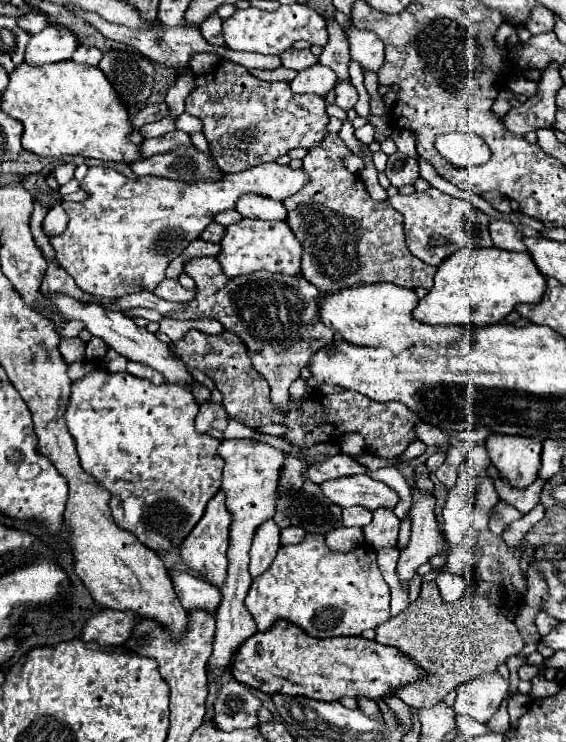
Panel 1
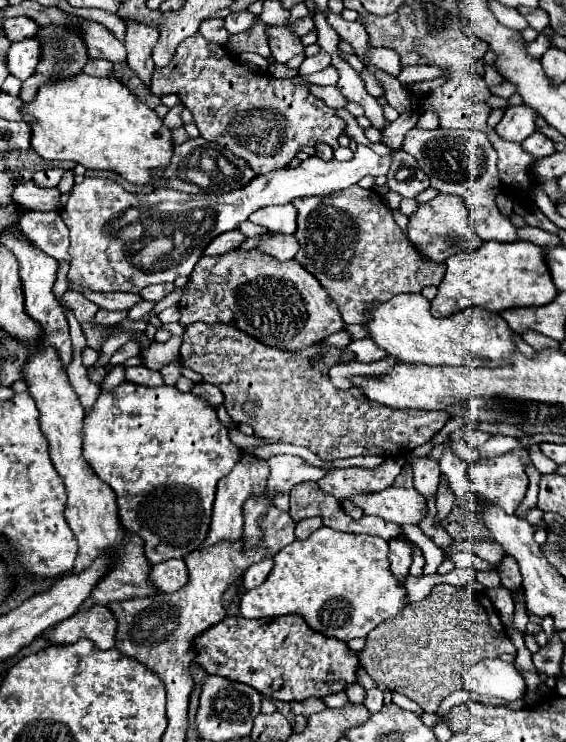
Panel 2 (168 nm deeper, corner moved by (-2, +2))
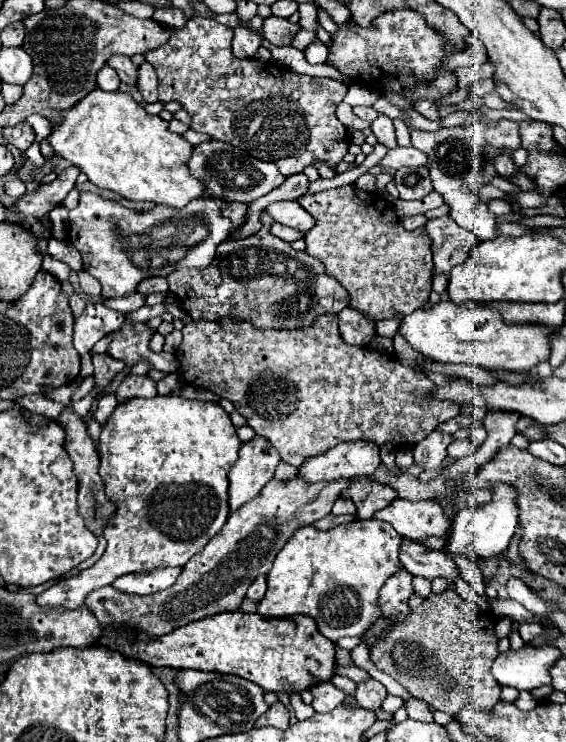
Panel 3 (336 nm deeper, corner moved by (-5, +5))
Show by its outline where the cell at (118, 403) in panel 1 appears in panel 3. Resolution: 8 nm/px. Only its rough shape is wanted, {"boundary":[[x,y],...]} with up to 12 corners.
{"boundary":[[212,401],[118,405],[98,563],[38,595],[76,609],[184,567],[230,515],[242,441]]}

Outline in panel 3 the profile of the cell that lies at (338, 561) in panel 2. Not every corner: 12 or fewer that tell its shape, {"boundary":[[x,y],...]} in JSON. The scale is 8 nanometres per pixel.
{"boundary":[[380,519],[302,527],[266,575],[264,617],[334,643],[378,619],[402,537]]}

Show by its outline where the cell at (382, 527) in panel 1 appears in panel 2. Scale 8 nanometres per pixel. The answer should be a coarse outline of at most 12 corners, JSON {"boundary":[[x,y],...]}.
{"boundary":[[405,536],[389,544],[393,574],[401,582],[409,574],[411,546]]}

